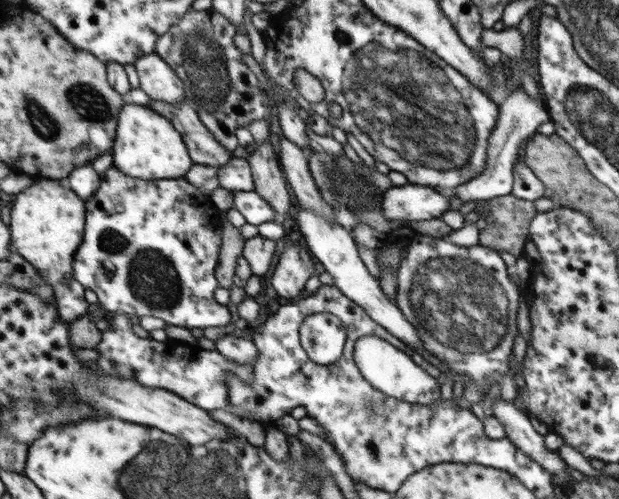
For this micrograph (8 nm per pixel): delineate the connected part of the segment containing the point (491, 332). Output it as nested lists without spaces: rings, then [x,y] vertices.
[[[414,235],[402,255],[396,282],[398,308],[409,324],[416,328],[424,347],[448,367],[472,379],[466,385],[463,395],[458,400],[453,399],[456,407],[470,411],[473,403],[482,401],[484,391],[488,391],[493,383],[499,383],[503,375],[510,373],[509,355],[515,345],[515,336],[520,333],[517,329],[517,310],[521,305],[519,286],[509,278],[505,260],[499,251],[480,243],[461,247],[445,238]]]

